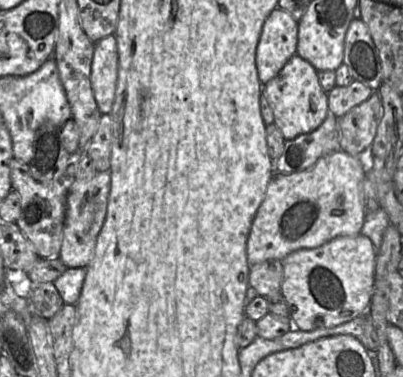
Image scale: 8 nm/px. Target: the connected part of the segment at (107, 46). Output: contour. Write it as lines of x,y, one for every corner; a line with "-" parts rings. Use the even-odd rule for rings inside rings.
115,35
102,38
94,45
90,82
101,114
110,114
116,93
118,50

